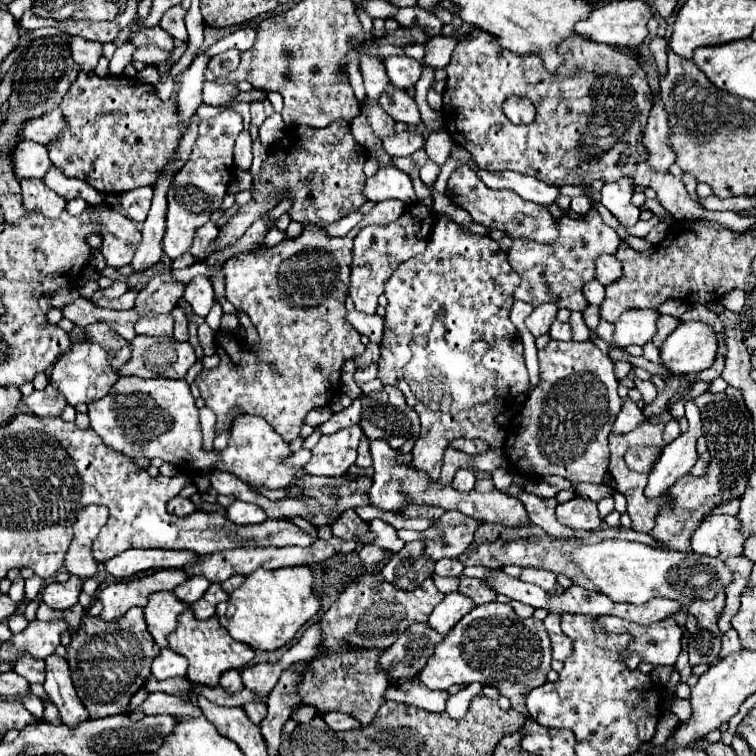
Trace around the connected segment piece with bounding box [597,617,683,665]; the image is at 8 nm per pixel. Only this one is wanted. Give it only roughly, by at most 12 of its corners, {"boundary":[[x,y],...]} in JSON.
{"boundary":[[597,617],[613,633],[633,635],[637,651],[653,665],[675,665],[683,629],[675,619],[637,625]]}

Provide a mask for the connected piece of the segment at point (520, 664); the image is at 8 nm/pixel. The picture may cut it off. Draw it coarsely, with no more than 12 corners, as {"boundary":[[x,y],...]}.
{"boundary":[[511,605],[473,607],[433,649],[419,681],[479,681],[525,713],[551,641]]}

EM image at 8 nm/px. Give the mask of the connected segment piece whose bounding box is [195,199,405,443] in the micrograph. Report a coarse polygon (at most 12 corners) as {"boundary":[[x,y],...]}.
{"boundary":[[317,225],[225,261],[227,301],[259,333],[219,331],[195,383],[231,431],[233,409],[291,443],[363,353],[347,323],[351,233]]}

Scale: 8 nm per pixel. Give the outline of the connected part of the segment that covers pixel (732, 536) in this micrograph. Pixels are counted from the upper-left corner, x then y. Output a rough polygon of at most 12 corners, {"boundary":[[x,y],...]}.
{"boundary":[[711,515],[691,537],[691,551],[739,557],[745,549],[741,523]]}

